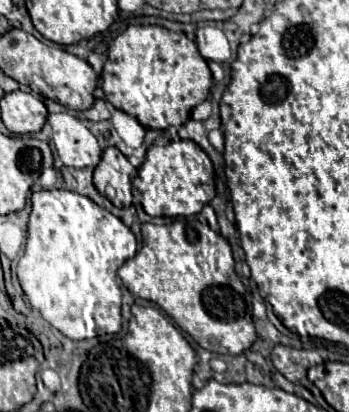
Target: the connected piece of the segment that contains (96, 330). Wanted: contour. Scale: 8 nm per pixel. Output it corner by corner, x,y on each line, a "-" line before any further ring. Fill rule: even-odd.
68,189
32,193
28,241
18,261
18,281
30,305
72,341
120,331
118,267
134,257
134,233
92,199

